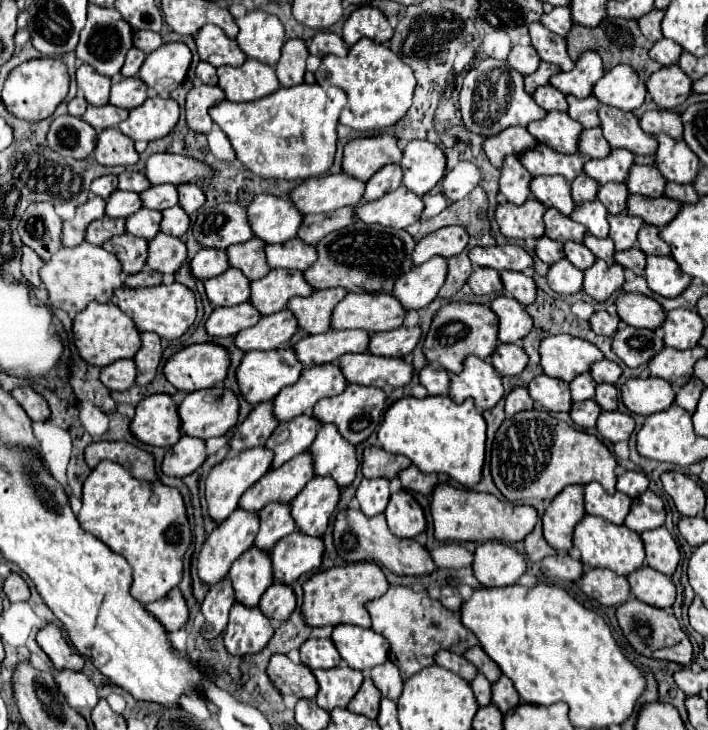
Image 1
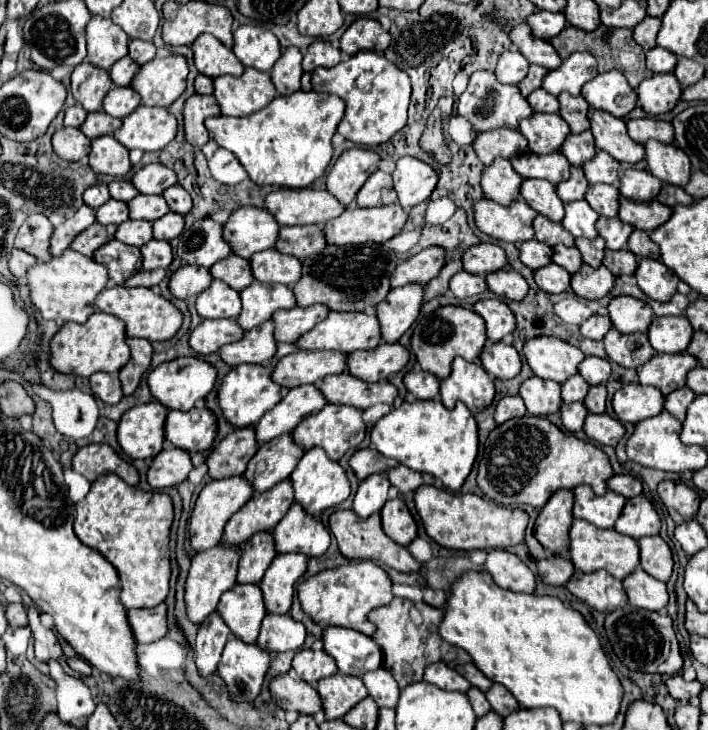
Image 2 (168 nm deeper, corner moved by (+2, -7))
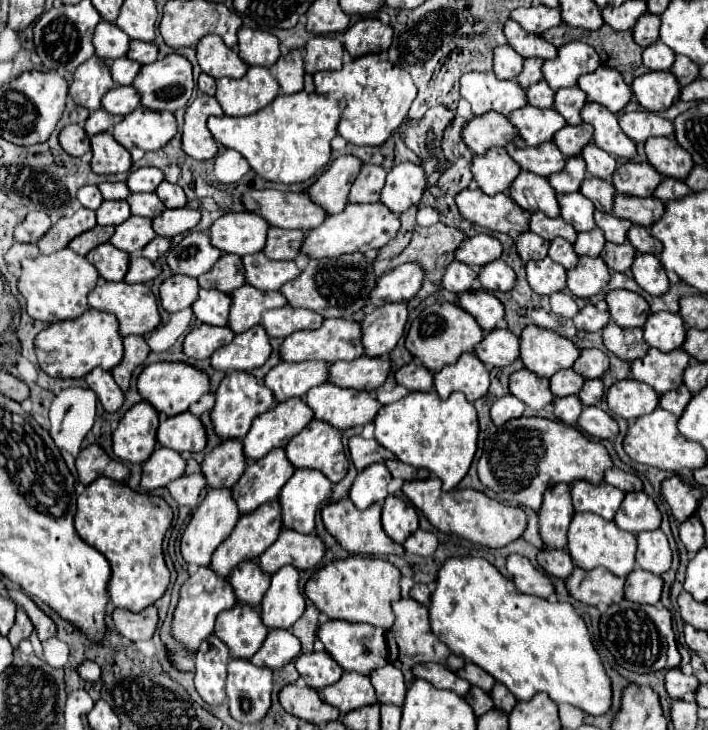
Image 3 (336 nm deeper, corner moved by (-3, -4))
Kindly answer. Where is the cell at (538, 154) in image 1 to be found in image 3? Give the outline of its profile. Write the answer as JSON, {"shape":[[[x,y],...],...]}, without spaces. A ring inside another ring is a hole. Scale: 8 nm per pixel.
{"shape":[[[515,139],[505,149],[519,163],[521,169],[537,173],[541,177],[559,173],[565,167],[565,157],[553,141],[545,143],[543,147],[517,147],[517,139]]]}

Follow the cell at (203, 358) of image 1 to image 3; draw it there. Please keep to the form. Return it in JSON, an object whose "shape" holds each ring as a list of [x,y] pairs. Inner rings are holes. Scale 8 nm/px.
{"shape":[[[183,361],[151,363],[137,377],[137,387],[139,387],[139,393],[143,395],[143,399],[149,401],[159,413],[173,417],[177,413],[187,411],[205,393],[209,393],[209,377],[207,377],[207,373],[203,373],[203,369],[183,363]]]}

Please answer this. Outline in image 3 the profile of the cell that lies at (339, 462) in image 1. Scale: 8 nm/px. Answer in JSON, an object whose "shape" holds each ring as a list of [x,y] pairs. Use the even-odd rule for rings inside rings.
{"shape":[[[297,469],[279,493],[283,527],[311,533],[315,529],[315,515],[331,497],[331,491],[333,483],[317,469]]]}

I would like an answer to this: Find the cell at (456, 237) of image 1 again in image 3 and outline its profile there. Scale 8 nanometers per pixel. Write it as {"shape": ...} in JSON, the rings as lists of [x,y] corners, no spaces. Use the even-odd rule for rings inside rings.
{"shape":[[[403,263],[377,281],[375,293],[371,293],[371,301],[367,301],[367,305],[381,305],[381,301],[389,303],[401,299],[409,301],[421,289],[423,279],[425,273],[419,263]]]}

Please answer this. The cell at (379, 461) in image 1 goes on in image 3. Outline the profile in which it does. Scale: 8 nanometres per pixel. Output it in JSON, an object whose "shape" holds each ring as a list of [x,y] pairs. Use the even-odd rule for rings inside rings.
{"shape":[[[353,437],[349,441],[349,453],[357,471],[367,469],[373,463],[385,463],[387,459],[395,459],[395,455],[383,449],[375,439],[363,439],[363,437]]]}

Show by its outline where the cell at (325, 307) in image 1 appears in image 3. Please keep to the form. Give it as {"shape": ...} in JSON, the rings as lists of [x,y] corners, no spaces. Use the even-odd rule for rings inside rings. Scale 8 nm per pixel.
{"shape":[[[285,305],[281,309],[271,309],[263,313],[261,325],[267,327],[269,337],[285,339],[295,331],[301,329],[317,329],[323,325],[323,317],[309,309],[295,309],[291,305]]]}

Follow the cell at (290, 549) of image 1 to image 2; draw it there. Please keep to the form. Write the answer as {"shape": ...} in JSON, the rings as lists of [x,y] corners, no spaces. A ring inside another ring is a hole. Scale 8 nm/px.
{"shape":[[[282,554],[276,556],[266,570],[260,590],[264,596],[264,606],[268,614],[288,614],[294,596],[294,584],[304,576],[308,566],[306,556]]]}

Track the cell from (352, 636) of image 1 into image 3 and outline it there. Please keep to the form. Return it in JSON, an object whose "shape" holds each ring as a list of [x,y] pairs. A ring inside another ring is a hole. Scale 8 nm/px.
{"shape":[[[329,619],[319,625],[317,637],[325,645],[325,651],[345,669],[355,671],[361,675],[369,675],[371,671],[387,665],[387,643],[385,643],[385,631],[379,627],[363,625],[363,623],[347,623],[339,619]]]}

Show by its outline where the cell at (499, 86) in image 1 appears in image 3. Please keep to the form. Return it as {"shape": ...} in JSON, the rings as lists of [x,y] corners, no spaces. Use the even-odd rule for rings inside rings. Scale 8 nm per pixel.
{"shape":[[[465,73],[461,77],[461,97],[469,101],[473,115],[485,115],[489,111],[497,111],[509,117],[515,109],[527,105],[527,93],[521,85],[511,81],[501,81],[495,73]]]}

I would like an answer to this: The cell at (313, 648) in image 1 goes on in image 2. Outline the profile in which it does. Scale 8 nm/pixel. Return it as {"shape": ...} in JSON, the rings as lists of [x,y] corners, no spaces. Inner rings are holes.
{"shape":[[[298,650],[292,660],[292,668],[296,670],[298,678],[308,684],[338,672],[338,666],[324,650]]]}

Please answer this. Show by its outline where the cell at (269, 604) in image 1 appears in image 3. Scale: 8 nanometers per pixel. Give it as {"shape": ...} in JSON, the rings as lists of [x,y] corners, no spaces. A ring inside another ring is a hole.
{"shape":[[[269,629],[261,649],[251,657],[251,663],[279,669],[301,653],[301,641],[289,629]]]}

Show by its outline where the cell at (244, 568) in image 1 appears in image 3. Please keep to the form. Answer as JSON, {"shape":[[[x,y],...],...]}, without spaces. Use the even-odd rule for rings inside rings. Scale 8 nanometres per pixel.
{"shape":[[[235,603],[231,609],[221,611],[215,623],[217,637],[227,643],[233,657],[241,659],[251,659],[257,653],[267,631],[259,609],[247,603]]]}

